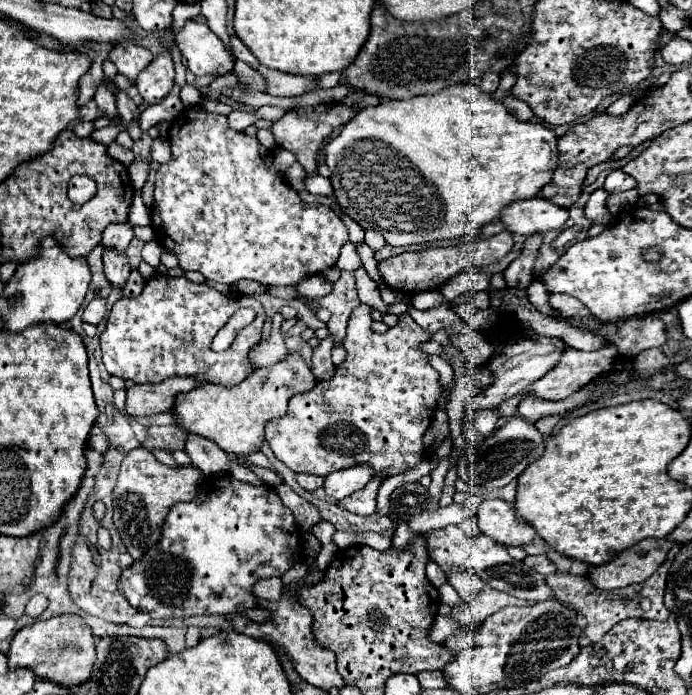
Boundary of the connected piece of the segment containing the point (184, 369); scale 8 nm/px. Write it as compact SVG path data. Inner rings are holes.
M156 275L146 281L138 297L122 297L110 309L106 329L100 335L102 361L110 375L136 383L162 383L170 377L194 375L196 379L234 385L252 371L252 365L246 361L248 349L262 339L264 319L264 307L250 295L228 297L206 283L192 283L186 277ZM148 305L154 311L148 311ZM242 307L252 307L256 319L238 333L236 341L226 351L212 351L210 345L218 329Z

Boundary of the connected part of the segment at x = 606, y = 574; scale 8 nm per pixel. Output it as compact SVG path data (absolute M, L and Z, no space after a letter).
M644 539L634 547L622 551L614 561L590 567L588 579L600 589L616 589L632 583L646 581L666 559L676 543L664 539Z

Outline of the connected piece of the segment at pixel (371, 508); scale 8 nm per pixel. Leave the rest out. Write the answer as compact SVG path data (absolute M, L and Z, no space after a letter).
M372 479L362 491L346 497L340 501L340 507L344 511L356 513L356 515L372 515L376 511L376 493L382 479Z

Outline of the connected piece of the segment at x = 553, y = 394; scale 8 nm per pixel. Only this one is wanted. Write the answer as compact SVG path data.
M604 339L604 345L602 345L600 349L596 349L596 351L590 351L590 353L584 353L584 351L578 351L578 349L566 345L564 351L560 353L560 361L558 361L542 379L538 379L538 383L532 383L530 387L526 387L526 391L520 391L518 395L506 399L506 403L500 403L500 405L496 407L496 411L498 411L502 417L512 417L512 415L516 415L518 405L520 405L520 401L522 401L524 397L550 399L550 401L564 401L564 399L570 397L572 393L576 393L576 391L580 391L582 387L586 387L588 383L592 383L596 377L606 375L608 369L612 371L614 365L618 363L618 359L620 359L620 351L618 351L618 347L616 347L610 339Z

